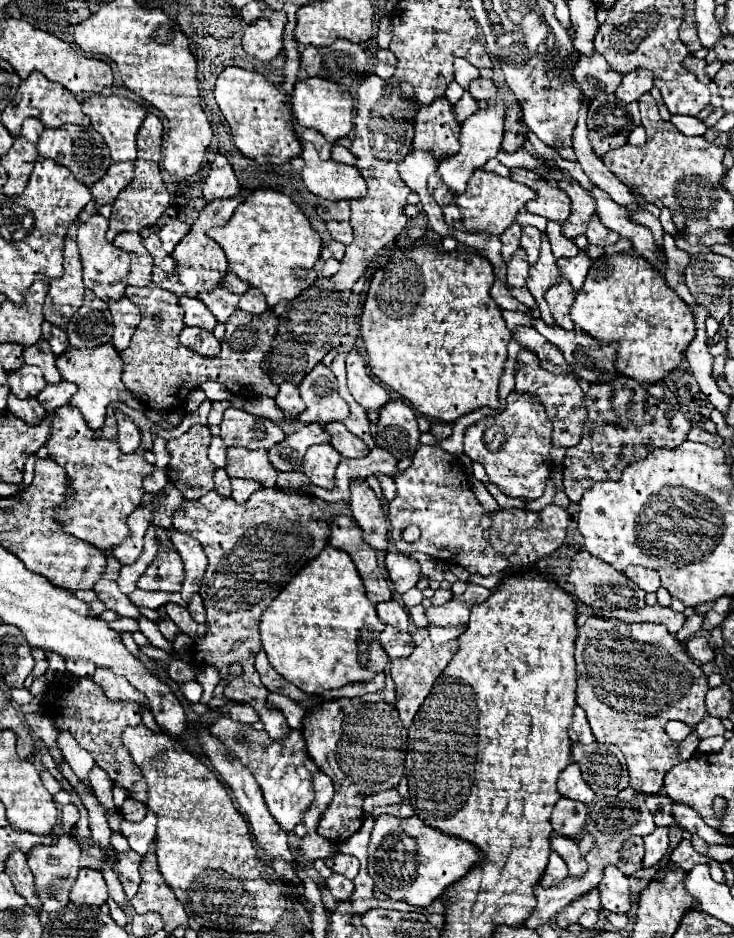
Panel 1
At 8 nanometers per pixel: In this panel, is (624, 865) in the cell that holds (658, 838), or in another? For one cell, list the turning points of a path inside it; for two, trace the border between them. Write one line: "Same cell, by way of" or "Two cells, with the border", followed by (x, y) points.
Two cells, with the border (642, 868), (642, 859), (644, 858), (645, 853), (643, 838)

